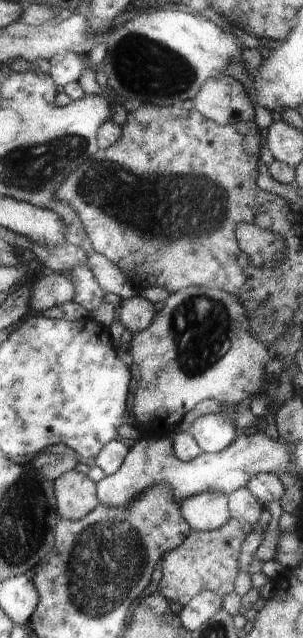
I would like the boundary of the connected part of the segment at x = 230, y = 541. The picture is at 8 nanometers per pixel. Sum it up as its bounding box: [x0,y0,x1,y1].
[160,518,246,606]

